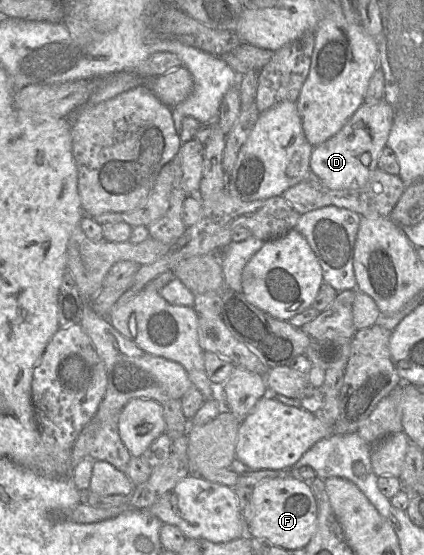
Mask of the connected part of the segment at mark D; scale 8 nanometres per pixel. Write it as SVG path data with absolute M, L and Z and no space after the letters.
M384 100L362 106L330 139L313 147L310 171L331 189L355 189L363 186L371 173L378 168L378 160L387 145L393 124L393 111Z

